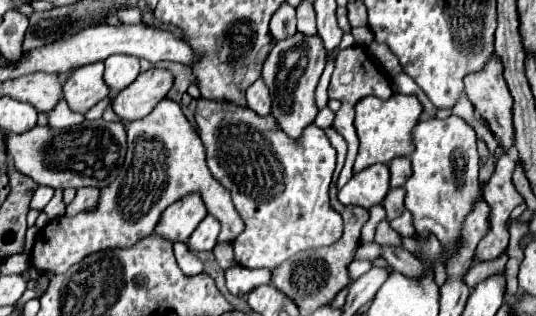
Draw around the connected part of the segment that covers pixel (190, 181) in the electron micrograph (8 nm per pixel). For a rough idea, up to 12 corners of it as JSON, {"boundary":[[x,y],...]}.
{"boundary":[[180,104],[128,124],[124,172],[98,208],[56,218],[30,264],[62,274],[86,254],[132,246],[198,192],[244,230]]}

